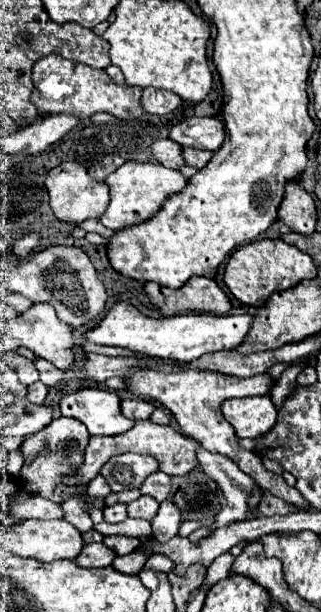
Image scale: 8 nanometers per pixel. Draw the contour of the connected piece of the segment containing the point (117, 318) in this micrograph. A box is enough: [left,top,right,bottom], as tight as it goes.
[85,301,251,361]

